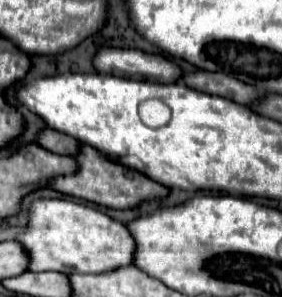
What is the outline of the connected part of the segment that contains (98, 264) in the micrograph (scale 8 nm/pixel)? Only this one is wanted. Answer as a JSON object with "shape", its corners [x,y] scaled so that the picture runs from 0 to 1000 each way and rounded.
{"shape":[[[121,670],[99,710],[99,764],[57,798],[99,852],[99,912],[340,919],[468,886],[468,805],[433,751],[248,670]]]}

